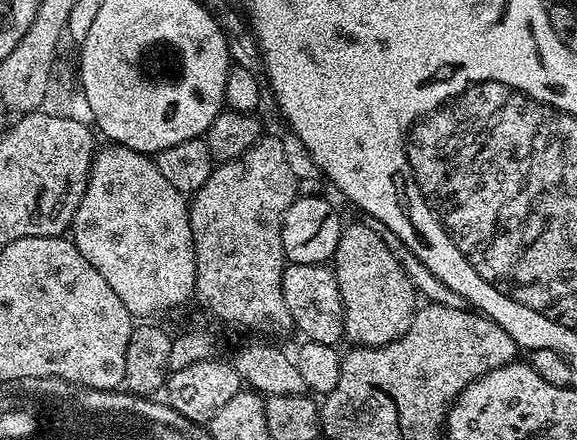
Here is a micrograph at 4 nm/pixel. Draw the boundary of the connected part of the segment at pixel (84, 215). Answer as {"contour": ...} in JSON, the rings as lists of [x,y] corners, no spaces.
{"contour":[[[111,142],[105,143],[105,145],[101,152],[99,149],[93,155],[88,185],[82,194],[82,202],[78,202],[78,210],[72,219],[70,239],[78,246],[78,250],[86,258],[86,262],[90,262],[90,266],[94,266],[94,270],[98,270],[98,274],[102,274],[102,278],[106,278],[110,290],[114,290],[114,294],[118,294],[118,298],[122,298],[122,306],[126,306],[126,310],[133,318],[160,318],[156,316],[162,315],[163,312],[172,312],[175,308],[182,307],[188,299],[193,299],[196,296],[196,243],[192,237],[192,227],[188,217],[190,204],[185,193],[174,190],[174,186],[170,186],[169,180],[162,175],[162,170],[158,170],[155,159],[149,153],[139,152]]]}

